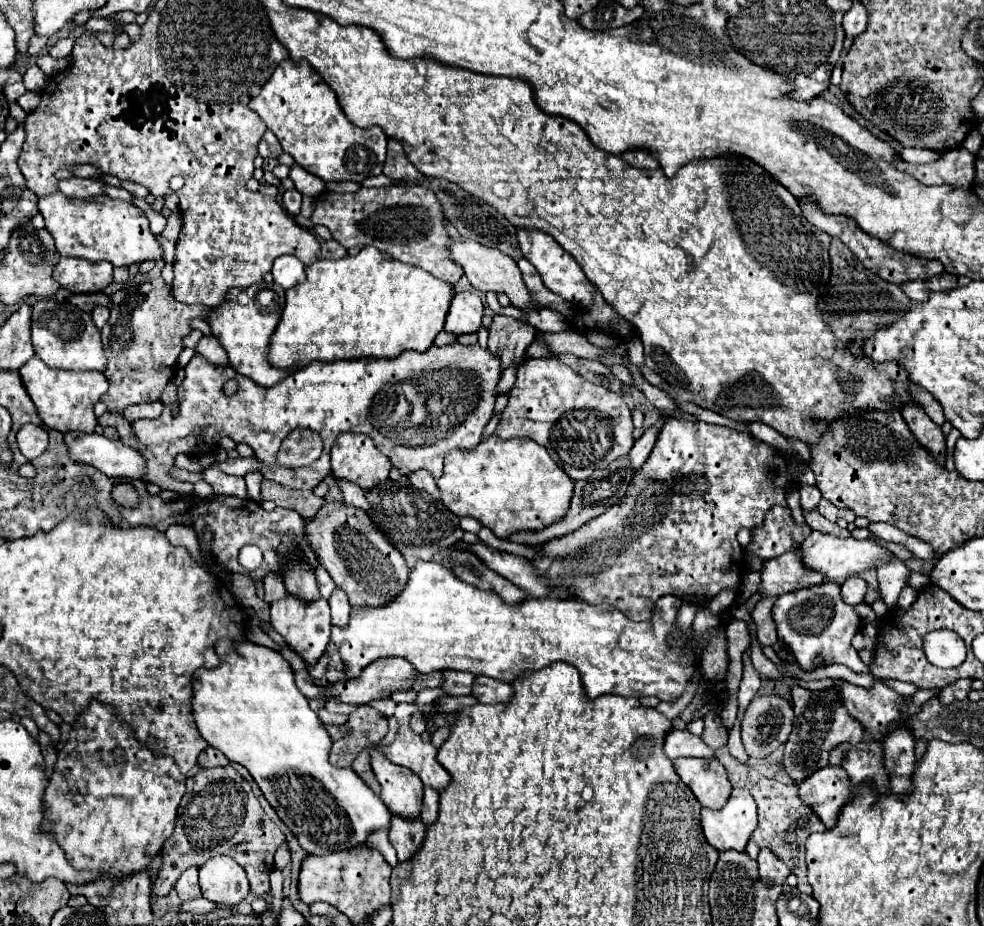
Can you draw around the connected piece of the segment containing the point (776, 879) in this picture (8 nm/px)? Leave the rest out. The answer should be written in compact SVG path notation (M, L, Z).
M762 847L760 849L758 865L760 865L760 877L764 881L768 881L768 883L784 885L786 883L786 877L790 875L788 865L780 857L776 857L768 847Z

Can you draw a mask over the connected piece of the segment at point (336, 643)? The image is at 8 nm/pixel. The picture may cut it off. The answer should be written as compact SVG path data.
M418 561L416 563L416 567L414 569L410 569L410 575L408 575L408 581L406 581L406 585L404 585L404 589L392 599L392 601L388 601L388 603L384 603L384 605L380 605L380 607L352 607L352 613L350 613L350 621L348 621L348 625L346 627L336 627L336 625L332 625L332 635L330 635L330 643L328 643L328 647L326 647L326 655L328 655L328 669L326 669L326 675L324 675L324 679L314 679L314 683L316 685L322 685L322 681L326 683L326 685L330 685L330 683L336 683L336 681L340 681L340 679L352 679L352 677L358 677L360 675L360 669L364 669L366 665L370 665L372 661L376 661L376 659L380 659L380 657L404 657L404 659L408 659L420 673L432 673L432 671L442 671L442 669L454 669L454 671L468 671L468 673L472 673L472 675L488 675L488 677L494 677L494 679L500 679L500 681L506 681L506 683L512 683L520 673L524 673L524 671L528 671L528 669L542 669L542 667L546 667L546 665L550 665L550 663L554 663L554 661L566 661L566 663L570 663L570 665L574 665L578 671L580 671L580 675L582 675L582 683L584 683L584 689L586 689L586 695L590 697L590 699L596 699L596 697L600 697L600 695L622 695L622 697L646 697L646 695L654 695L654 697L658 697L660 701L676 701L680 695L682 695L682 691L684 691L684 687L686 687L686 683L688 683L688 679L694 675L694 671L698 669L698 657L700 657L700 653L696 655L696 657L690 657L690 655L686 655L684 653L684 649L682 649L682 645L678 643L676 647L668 647L666 645L666 635L674 629L674 621L676 621L676 613L678 613L678 607L680 607L680 599L678 597L674 597L674 595L664 595L664 597L660 597L660 601L656 603L656 607L654 607L654 611L652 611L652 621L644 621L644 623L636 623L636 621L630 621L628 617L624 617L616 607L612 607L612 605L588 605L588 603L584 603L584 601L580 601L580 599L524 599L520 605L510 605L510 603L506 603L504 599L500 599L496 593L492 593L492 591L484 591L484 589L478 589L478 587L474 587L474 585L468 585L468 583L464 583L464 581L460 581L448 567L444 567L444 565L440 565L440 563L436 563L436 561Z

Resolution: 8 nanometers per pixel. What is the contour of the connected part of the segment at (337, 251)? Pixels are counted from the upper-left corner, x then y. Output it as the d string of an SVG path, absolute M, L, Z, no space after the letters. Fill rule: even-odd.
M334 239L322 241L320 251L318 251L318 259L340 259L344 255L346 255L346 249L342 245L338 245Z

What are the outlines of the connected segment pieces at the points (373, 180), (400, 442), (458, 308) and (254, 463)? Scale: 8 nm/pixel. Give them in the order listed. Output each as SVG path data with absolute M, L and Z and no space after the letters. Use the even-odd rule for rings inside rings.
M376 175L376 177L366 178L361 185L363 187L390 187L390 185L394 185L394 183L392 183L392 179L386 177L386 175Z
M432 345L428 351L404 351L396 359L352 359L352 361L334 361L334 363L310 363L304 369L292 373L280 381L280 385L260 389L254 381L244 375L232 371L232 367L216 367L208 363L202 355L194 355L192 361L184 367L186 379L178 385L178 405L180 413L174 417L168 407L158 419L138 419L132 423L134 435L142 445L142 457L148 459L148 481L156 483L160 489L176 491L176 493L192 493L190 483L180 483L168 475L168 469L174 465L174 457L178 453L186 455L200 455L212 451L218 441L228 435L234 443L246 443L254 449L254 455L266 465L262 475L270 481L276 481L284 487L292 489L314 489L326 475L330 475L330 447L338 433L352 431L370 435L380 453L390 457L392 465L396 465L404 475L426 469L434 477L442 475L442 461L444 455L452 449L472 449L480 443L482 431L494 415L494 401L496 401L496 385L502 377L502 363L500 357L490 353L486 347L476 345ZM228 379L238 381L238 391L230 397L224 395L222 385ZM306 427L318 433L324 441L324 451L316 465L308 469L280 469L274 463L274 455L280 449L280 443L290 435L290 431Z
M456 293L446 317L444 329L454 335L476 333L482 325L484 305L476 293Z
M236 457L236 459L228 459L226 463L222 463L218 467L224 469L224 473L228 473L228 475L244 477L250 471L260 471L262 463L256 457Z

